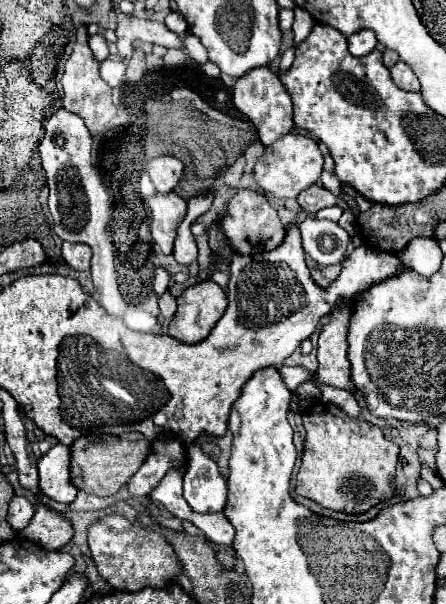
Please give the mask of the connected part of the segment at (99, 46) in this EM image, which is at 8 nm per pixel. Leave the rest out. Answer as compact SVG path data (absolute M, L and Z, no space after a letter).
M102 34L90 36L88 46L90 46L90 50L98 62L104 62L108 58L108 44L106 44L106 38Z

